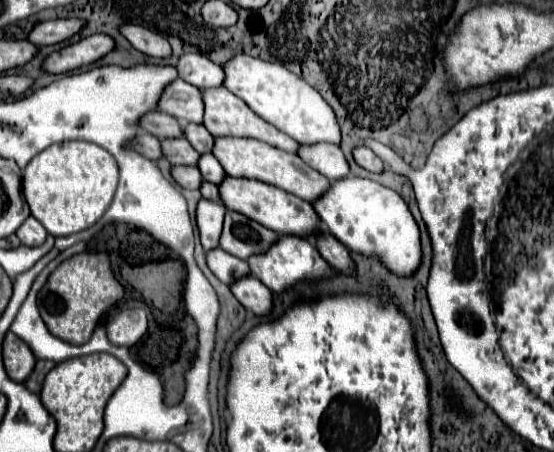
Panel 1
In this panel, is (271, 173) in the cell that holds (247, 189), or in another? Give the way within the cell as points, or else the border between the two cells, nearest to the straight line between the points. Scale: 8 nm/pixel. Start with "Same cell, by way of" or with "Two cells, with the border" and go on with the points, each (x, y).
Two cells, with the border (226, 175), (267, 182), (268, 185), (286, 190), (289, 194), (293, 194), (293, 196), (311, 203)

